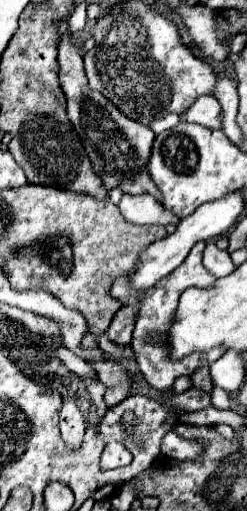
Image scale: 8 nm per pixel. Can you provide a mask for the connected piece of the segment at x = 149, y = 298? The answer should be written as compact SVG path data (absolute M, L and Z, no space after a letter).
M204 241L196 243L192 247L192 251L188 253L188 259L184 259L184 263L180 267L176 267L176 271L172 271L172 275L166 275L164 279L160 279L160 283L156 283L156 287L152 287L152 291L144 291L144 295L132 295L132 291L128 291L128 277L124 277L124 275L116 277L112 287L110 287L110 295L116 301L120 301L122 307L138 303L136 325L134 325L130 347L134 351L140 373L144 375L146 383L156 391L172 389L172 383L174 383L176 377L192 375L200 365L212 363L220 355L224 355L224 347L216 347L216 349L200 353L200 355L186 355L184 359L168 359L168 325L172 325L172 315L176 313L176 305L178 305L178 299L180 299L182 291L186 291L188 287L210 287L216 281L202 265L204 245L206 245Z

